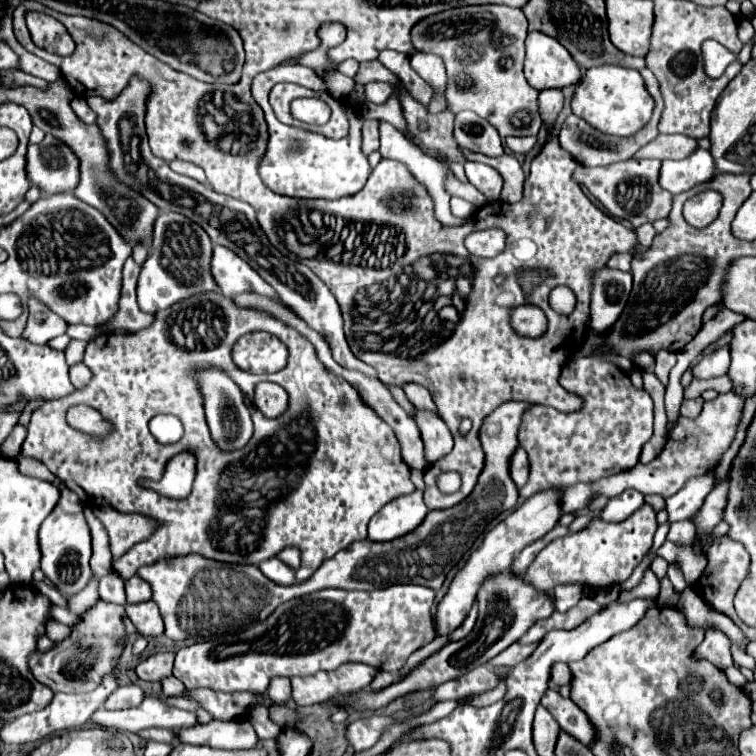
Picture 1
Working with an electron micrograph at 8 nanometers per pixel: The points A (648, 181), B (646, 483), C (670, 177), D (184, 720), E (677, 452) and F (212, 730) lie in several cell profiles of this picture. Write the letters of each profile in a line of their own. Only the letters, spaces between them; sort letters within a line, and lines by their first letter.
A
B E
C
D
F

